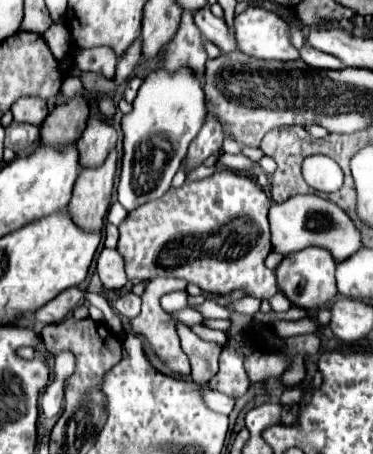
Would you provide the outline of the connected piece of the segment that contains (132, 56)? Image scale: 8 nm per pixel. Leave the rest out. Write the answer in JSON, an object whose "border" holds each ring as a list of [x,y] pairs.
{"border":[[[137,38],[129,50],[119,58],[119,64],[117,64],[117,78],[115,78],[115,84],[123,84],[127,76],[131,76],[131,72],[135,70],[135,66],[139,64],[141,60],[141,38]]]}

